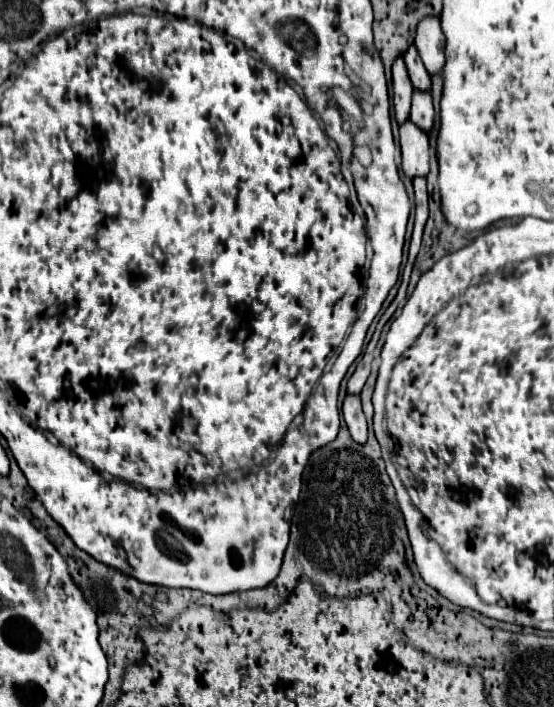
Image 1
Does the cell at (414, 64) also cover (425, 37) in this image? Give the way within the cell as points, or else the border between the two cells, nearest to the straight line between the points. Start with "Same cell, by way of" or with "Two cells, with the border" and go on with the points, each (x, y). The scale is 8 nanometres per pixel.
Two cells, with the border (413, 43), (416, 45), (416, 48), (418, 49), (420, 58), (422, 59), (422, 62), (424, 63), (424, 66), (426, 67), (428, 74), (431, 75)

